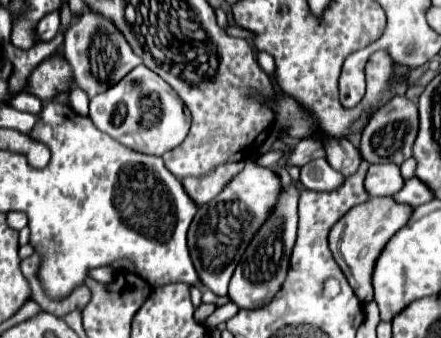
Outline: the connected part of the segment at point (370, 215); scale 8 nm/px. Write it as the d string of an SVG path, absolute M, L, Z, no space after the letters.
M368 198L368 202L354 206L348 210L330 230L328 242L336 264L342 268L348 284L352 286L354 294L366 306L372 302L372 266L386 246L386 242L408 222L412 208L408 204L398 204L394 198Z

